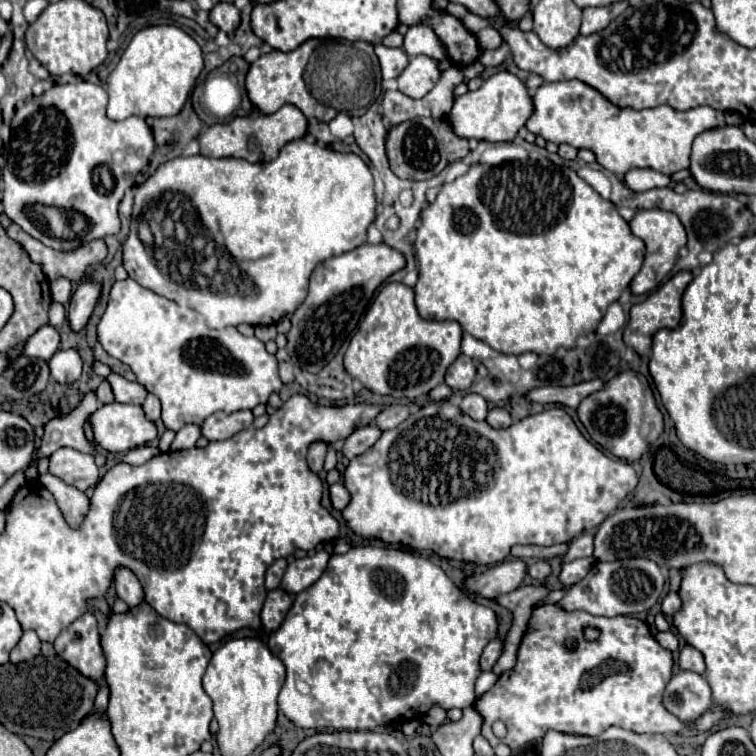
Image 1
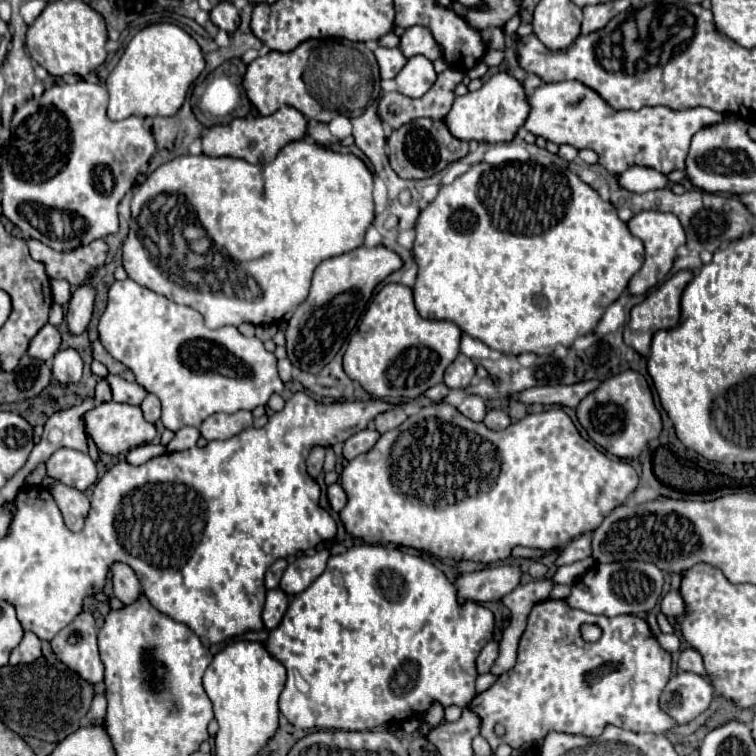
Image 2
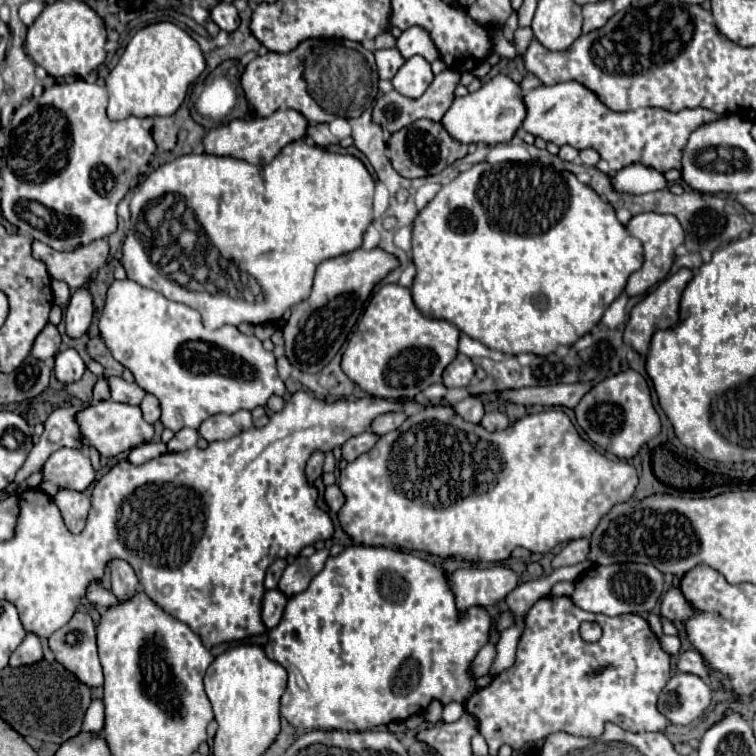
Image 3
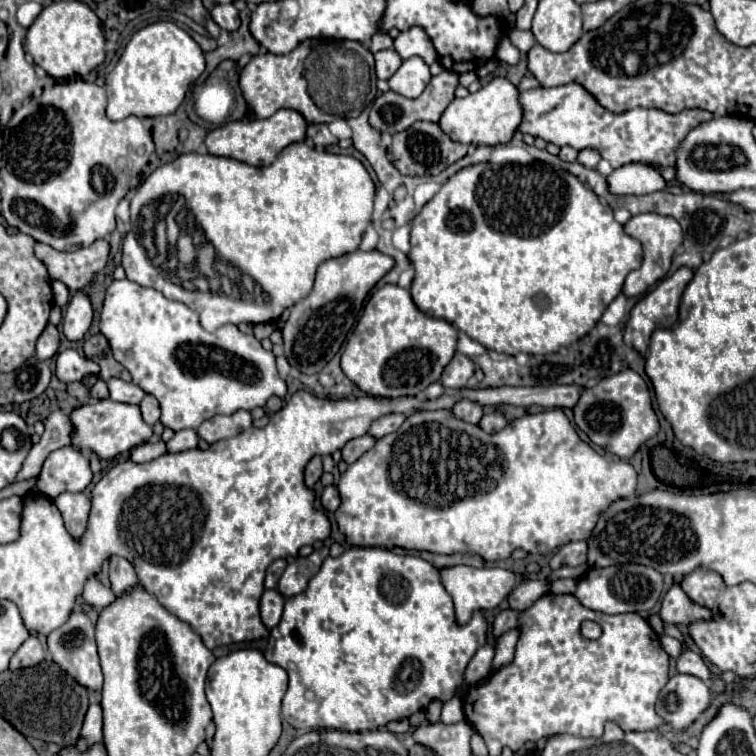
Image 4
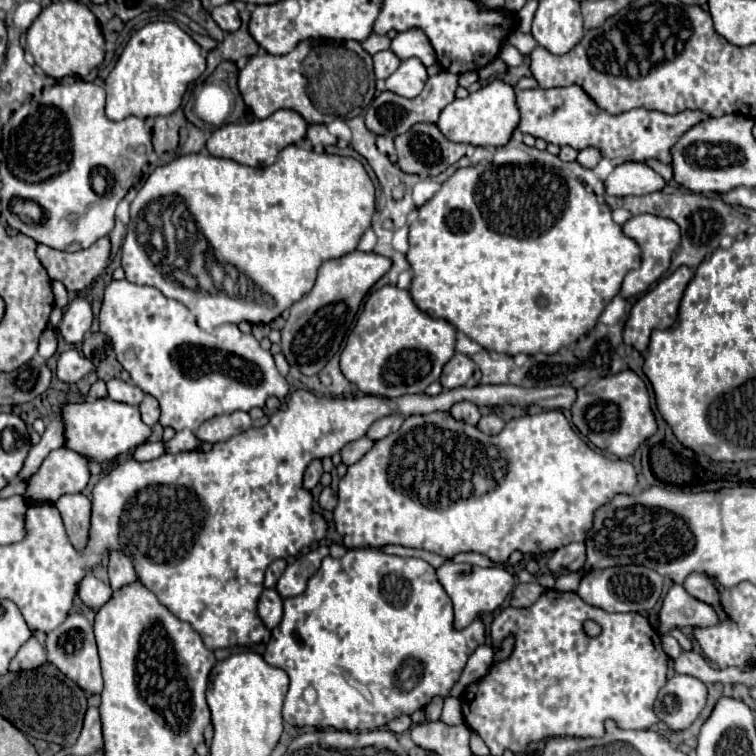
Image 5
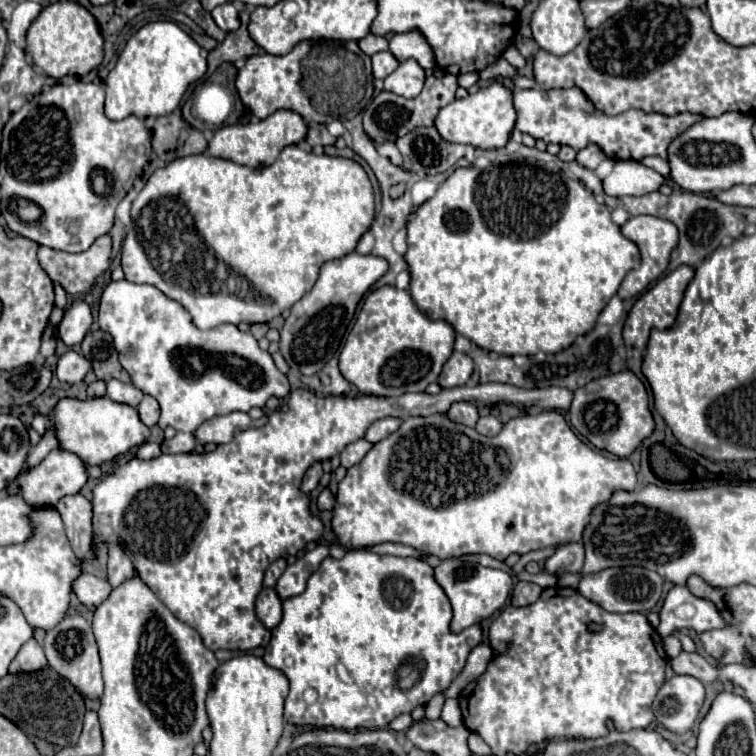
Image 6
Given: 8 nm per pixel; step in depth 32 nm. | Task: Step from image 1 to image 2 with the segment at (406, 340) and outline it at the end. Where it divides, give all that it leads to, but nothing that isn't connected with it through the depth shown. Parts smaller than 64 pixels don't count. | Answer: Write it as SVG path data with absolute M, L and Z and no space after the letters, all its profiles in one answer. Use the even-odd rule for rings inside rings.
M386 284L370 302L358 332L344 354L344 370L378 398L414 400L442 382L444 370L460 354L462 330L448 320L424 320L412 298L412 288Z

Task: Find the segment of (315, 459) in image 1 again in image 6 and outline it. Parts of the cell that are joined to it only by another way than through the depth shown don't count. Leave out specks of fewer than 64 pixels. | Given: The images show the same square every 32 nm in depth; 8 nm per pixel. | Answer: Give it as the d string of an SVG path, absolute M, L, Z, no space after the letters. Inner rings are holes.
M314 462L308 470L306 470L306 474L304 474L304 480L302 480L302 492L312 492L316 486L318 486L318 482L320 482L320 476L322 476L322 464L320 462Z

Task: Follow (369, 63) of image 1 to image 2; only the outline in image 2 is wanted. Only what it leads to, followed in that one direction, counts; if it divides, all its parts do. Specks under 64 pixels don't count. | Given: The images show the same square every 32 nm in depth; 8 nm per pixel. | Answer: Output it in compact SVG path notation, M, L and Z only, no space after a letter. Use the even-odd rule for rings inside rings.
M334 38L308 40L292 52L284 54L272 50L266 56L256 58L246 70L244 90L262 116L268 116L288 104L298 108L306 118L330 122L340 114L346 114L348 118L364 114L366 106L379 97L380 73L372 50L364 42Z

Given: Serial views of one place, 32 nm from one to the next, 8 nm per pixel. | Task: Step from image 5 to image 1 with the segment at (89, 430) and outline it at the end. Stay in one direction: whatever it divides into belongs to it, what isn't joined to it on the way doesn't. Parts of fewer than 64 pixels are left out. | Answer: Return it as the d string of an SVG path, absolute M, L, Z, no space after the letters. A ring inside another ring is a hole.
M104 404L90 416L96 442L116 454L144 446L156 440L156 424L144 416L142 406L134 404Z

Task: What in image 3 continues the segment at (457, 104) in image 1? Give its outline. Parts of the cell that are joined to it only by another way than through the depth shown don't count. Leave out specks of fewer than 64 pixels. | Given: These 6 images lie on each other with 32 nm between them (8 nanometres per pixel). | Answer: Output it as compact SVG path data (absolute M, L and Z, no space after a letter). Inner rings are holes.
M496 74L488 80L480 90L456 98L450 110L444 114L442 124L448 134L460 142L482 142L482 144L500 144L510 142L516 130L522 126L526 118L526 106L522 100L522 88L512 78L504 74Z

